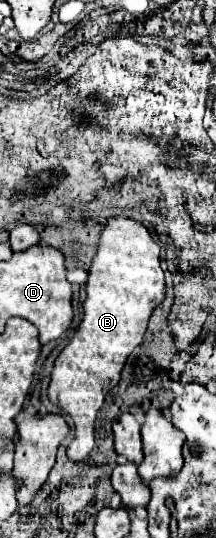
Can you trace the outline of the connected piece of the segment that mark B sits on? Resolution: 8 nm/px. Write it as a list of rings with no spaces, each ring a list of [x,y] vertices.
[[[110,217],[88,271],[84,317],[76,335],[56,359],[48,389],[50,403],[60,407],[74,421],[76,435],[68,445],[70,461],[80,463],[94,449],[96,415],[110,389],[118,385],[128,355],[142,343],[148,319],[164,297],[166,281],[160,267],[160,247],[150,231],[140,221]]]

